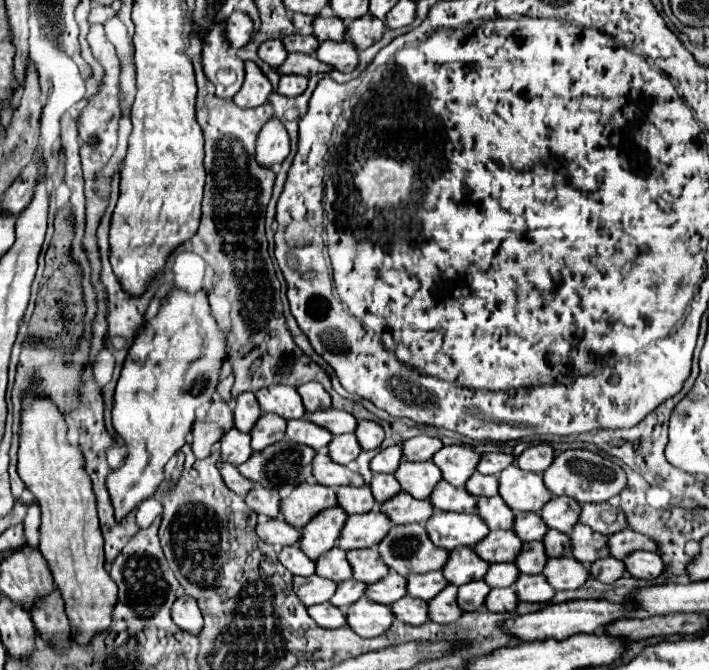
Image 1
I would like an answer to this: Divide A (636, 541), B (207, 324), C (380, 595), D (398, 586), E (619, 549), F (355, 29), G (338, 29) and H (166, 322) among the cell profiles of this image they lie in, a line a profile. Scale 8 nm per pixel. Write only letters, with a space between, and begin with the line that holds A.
A E
B H
C D
F
G

